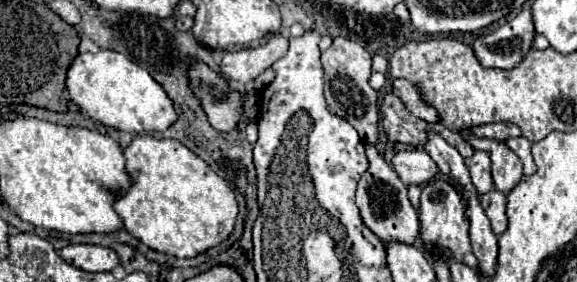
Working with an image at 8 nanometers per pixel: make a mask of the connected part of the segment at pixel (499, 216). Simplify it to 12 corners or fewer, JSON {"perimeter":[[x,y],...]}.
{"perimeter":[[500,190],[480,196],[494,234],[508,228],[506,196]]}

